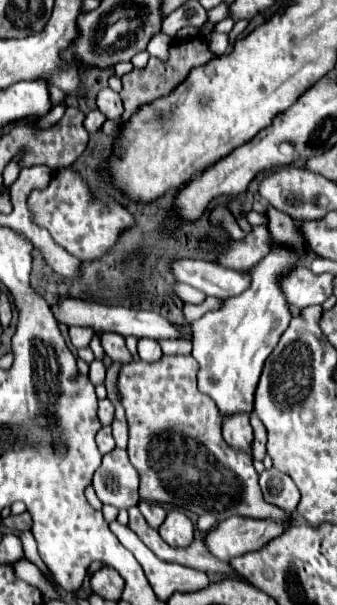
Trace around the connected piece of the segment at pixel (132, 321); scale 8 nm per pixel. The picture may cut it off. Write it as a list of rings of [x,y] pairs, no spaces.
[[[66,298],[62,300],[60,308],[54,308],[54,316],[68,324],[68,326],[92,326],[96,332],[116,332],[120,336],[138,336],[138,338],[154,338],[154,340],[164,340],[164,338],[182,338],[184,332],[170,322],[168,318],[160,316],[154,310],[134,310],[134,308],[124,308],[124,306],[100,306],[96,302],[84,302],[84,300],[72,300]]]

